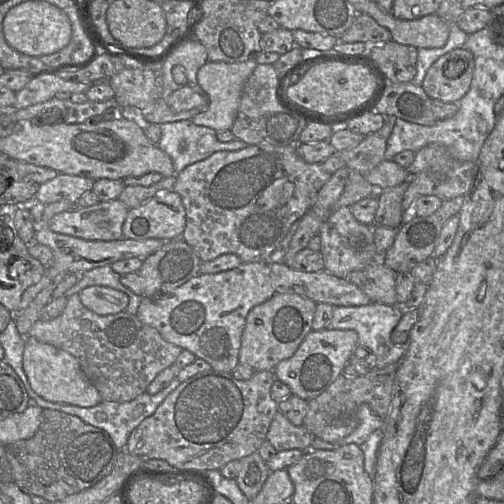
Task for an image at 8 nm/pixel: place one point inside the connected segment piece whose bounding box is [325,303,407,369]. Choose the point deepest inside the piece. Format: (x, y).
(374, 323)

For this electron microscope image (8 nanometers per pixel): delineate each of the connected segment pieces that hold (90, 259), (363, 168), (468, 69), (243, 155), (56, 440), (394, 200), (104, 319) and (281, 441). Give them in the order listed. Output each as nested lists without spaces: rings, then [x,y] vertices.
[[[66,200],[49,203],[43,206],[39,206],[36,210],[36,232],[34,240],[37,243],[48,246],[53,253],[53,262],[46,268],[46,271],[41,280],[28,287],[22,294],[21,301],[19,303],[19,310],[27,308],[31,302],[37,297],[37,295],[43,291],[50,282],[60,273],[77,273],[81,274],[84,271],[88,271],[94,268],[112,265],[119,260],[137,257],[144,260],[148,256],[158,251],[168,240],[160,239],[146,239],[146,240],[133,240],[122,238],[112,241],[100,241],[100,240],[84,240],[81,238],[60,234],[53,232],[47,227],[47,222],[56,214],[71,209],[71,203]]]
[[[389,115],[383,117],[384,124],[379,130],[366,135],[354,148],[337,151],[344,160],[345,166],[359,172],[363,177],[385,160],[387,140],[397,118]]]
[[[464,47],[456,48],[429,67],[421,87],[430,99],[458,103],[469,89],[473,72],[472,53]]]
[[[249,145],[236,151],[219,151],[176,174],[172,190],[182,200],[186,226],[181,238],[202,262],[223,254],[235,254],[243,263],[267,262],[283,243],[293,225],[313,206],[318,192],[332,174],[318,163],[307,163],[297,153],[298,145]]]
[[[43,409],[41,424],[32,437],[7,445],[6,451],[14,483],[25,493],[43,497],[49,502],[62,500],[100,482],[111,472],[119,452],[104,430],[77,416],[53,409]]]
[[[409,182],[387,189],[378,197],[379,205],[375,214],[374,226],[399,228],[405,221],[402,208],[404,194]]]
[[[79,294],[67,297],[64,311],[55,319],[39,319],[29,337],[73,355],[103,401],[128,402],[146,392],[149,384],[164,369],[171,367],[183,349],[167,342],[160,333],[126,311],[98,315],[86,308]]]
[[[280,411],[276,412],[266,435],[266,440],[277,452],[292,449],[311,451],[314,438],[304,426],[293,425]]]

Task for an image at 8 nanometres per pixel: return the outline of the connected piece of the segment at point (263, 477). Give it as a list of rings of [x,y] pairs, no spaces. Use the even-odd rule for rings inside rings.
[[[255,451],[240,459],[236,482],[248,500],[253,500],[263,487],[271,471],[260,454]]]

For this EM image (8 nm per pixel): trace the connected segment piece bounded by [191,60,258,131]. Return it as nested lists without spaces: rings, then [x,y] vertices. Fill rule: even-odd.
[[[255,60],[244,62],[206,62],[197,73],[197,81],[207,97],[208,107],[192,117],[191,121],[197,126],[205,126],[215,131],[230,130],[237,116],[243,86],[258,63]]]

